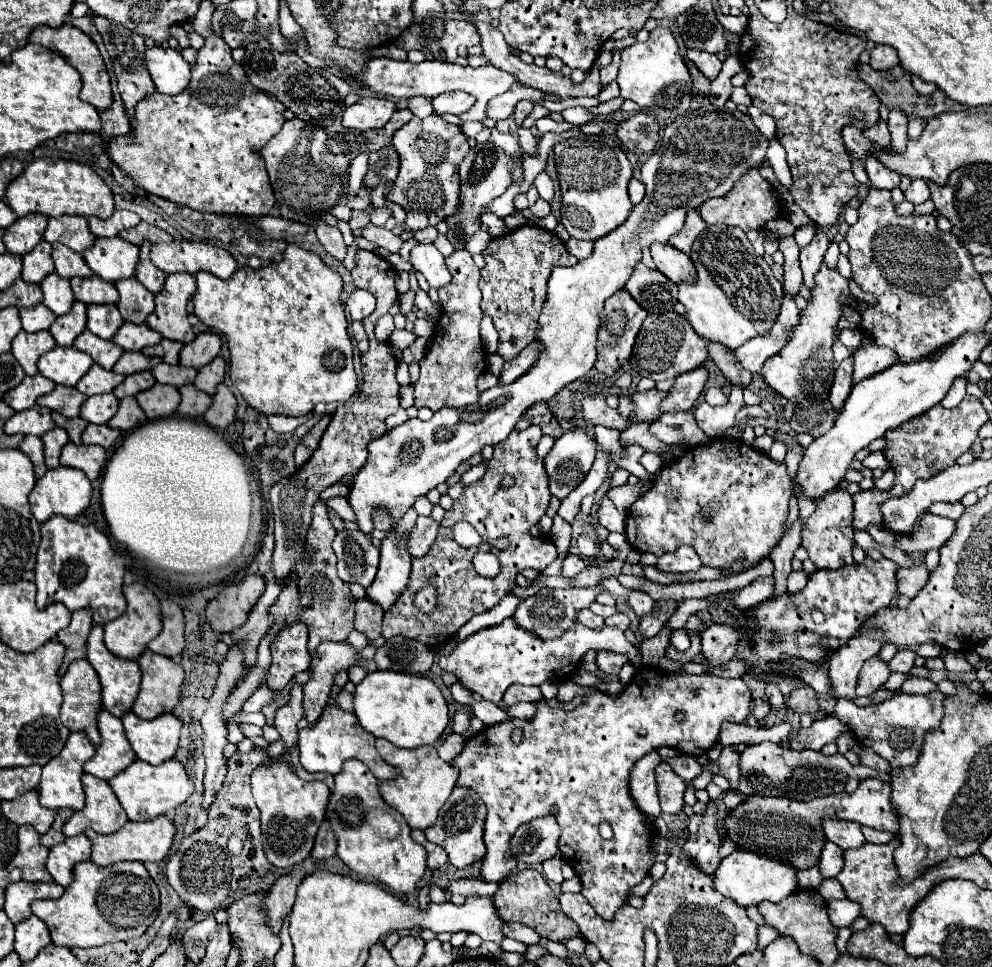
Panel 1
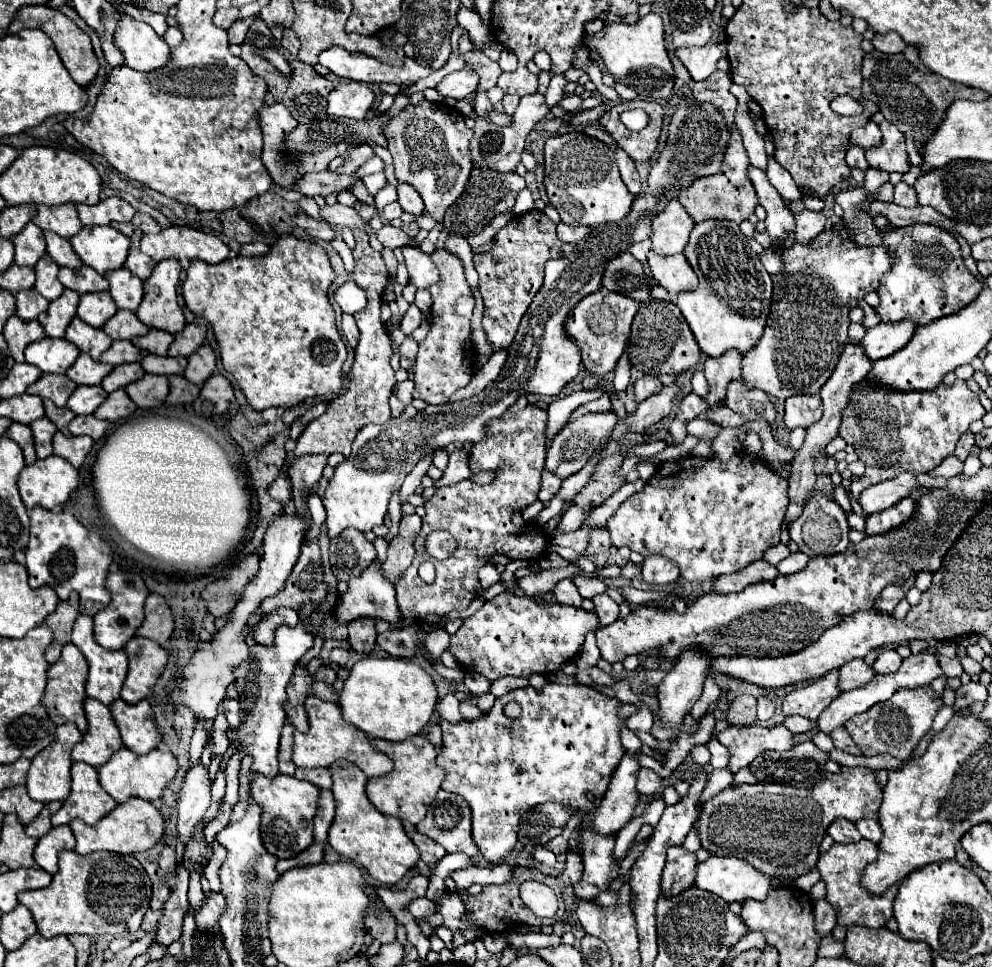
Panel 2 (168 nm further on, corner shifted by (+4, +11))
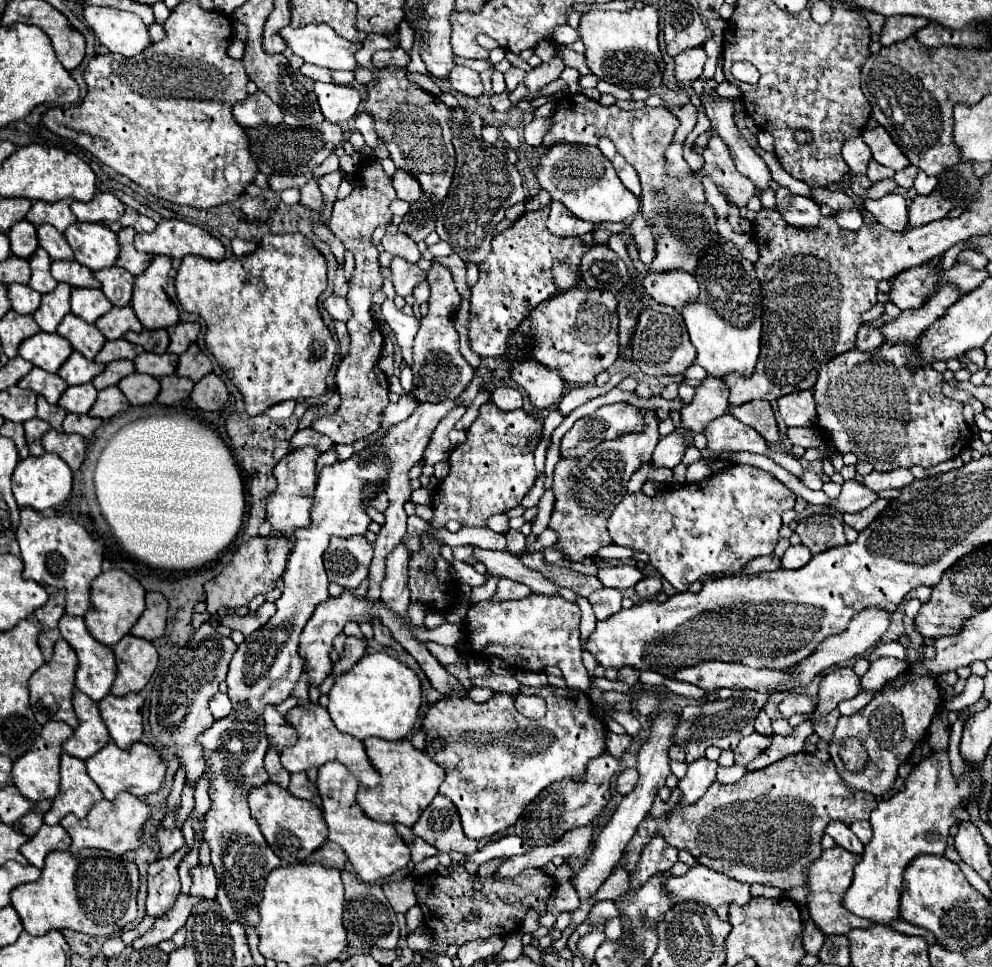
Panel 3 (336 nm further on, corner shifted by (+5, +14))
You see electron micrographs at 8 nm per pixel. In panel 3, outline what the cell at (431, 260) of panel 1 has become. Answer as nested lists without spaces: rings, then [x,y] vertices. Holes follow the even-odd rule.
[[[394,258],[390,262],[390,270],[392,270],[392,282],[396,294],[400,296],[410,296],[414,288],[426,280],[426,272],[418,264],[406,262],[404,258]]]

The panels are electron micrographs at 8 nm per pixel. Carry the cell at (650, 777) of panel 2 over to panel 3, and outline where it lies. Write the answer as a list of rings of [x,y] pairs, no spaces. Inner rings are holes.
[[[626,768],[620,776],[618,776],[618,792],[620,794],[628,794],[634,790],[638,782],[638,770],[636,768]]]

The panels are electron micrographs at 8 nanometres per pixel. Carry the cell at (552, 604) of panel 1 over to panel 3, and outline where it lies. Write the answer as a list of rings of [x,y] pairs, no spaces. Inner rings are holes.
[[[624,564],[624,566],[614,566],[614,568],[612,566],[604,566],[604,568],[600,568],[596,578],[602,582],[604,588],[626,590],[626,588],[634,586],[642,578],[642,574],[638,572],[636,566]]]

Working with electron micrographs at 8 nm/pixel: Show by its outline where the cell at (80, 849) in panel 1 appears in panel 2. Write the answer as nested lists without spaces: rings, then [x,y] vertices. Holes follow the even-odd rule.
[[[59,825],[59,827],[53,827],[45,837],[39,839],[39,843],[33,851],[33,859],[41,869],[55,875],[59,851],[73,849],[73,847],[75,847],[75,837],[73,837],[69,825]]]

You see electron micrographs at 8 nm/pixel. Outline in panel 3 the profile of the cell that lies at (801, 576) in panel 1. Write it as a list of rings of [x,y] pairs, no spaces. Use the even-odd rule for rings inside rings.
[[[804,544],[790,546],[786,550],[786,554],[782,556],[782,568],[786,568],[786,570],[798,570],[804,564],[808,564],[810,558],[812,558],[812,554],[810,554],[810,550]]]

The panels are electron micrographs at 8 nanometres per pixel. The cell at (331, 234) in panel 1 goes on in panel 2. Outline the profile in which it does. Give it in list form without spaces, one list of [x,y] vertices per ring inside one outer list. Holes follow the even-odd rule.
[[[303,197],[303,199],[299,201],[299,207],[301,207],[309,217],[313,217],[313,219],[321,219],[321,217],[319,217],[319,205],[315,203],[315,199],[311,199],[311,197]]]

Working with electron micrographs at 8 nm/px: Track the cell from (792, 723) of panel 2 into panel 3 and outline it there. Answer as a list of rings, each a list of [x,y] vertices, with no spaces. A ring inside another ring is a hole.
[[[842,666],[842,668],[828,672],[824,676],[824,680],[820,682],[818,706],[810,714],[810,720],[818,720],[818,718],[826,716],[828,712],[832,712],[838,706],[838,702],[854,698],[860,692],[858,682],[860,682],[860,676],[848,666]]]

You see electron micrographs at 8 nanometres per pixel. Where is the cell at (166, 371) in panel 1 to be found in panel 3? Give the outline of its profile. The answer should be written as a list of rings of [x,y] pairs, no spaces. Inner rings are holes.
[[[142,352],[140,356],[136,356],[134,360],[136,364],[136,372],[142,374],[152,374],[156,378],[166,376],[166,374],[174,374],[176,366],[178,366],[178,356],[176,354],[154,354],[154,352]]]

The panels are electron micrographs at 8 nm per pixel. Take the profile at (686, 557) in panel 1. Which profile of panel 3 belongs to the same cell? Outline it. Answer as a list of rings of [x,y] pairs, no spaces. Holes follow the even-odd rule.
[[[650,574],[650,576],[642,578],[634,588],[636,588],[636,592],[642,600],[650,600],[652,596],[656,596],[662,590],[662,576],[660,574]]]

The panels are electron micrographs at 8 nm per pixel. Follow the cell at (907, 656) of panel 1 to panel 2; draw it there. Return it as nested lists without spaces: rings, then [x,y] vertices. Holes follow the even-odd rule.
[[[881,649],[879,655],[877,655],[877,661],[873,663],[873,671],[877,675],[889,675],[889,673],[895,673],[899,667],[901,667],[901,657],[895,649]]]

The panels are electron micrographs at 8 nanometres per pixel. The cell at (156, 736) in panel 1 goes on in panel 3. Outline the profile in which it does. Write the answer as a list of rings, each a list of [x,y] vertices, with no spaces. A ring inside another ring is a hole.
[[[108,694],[98,704],[100,714],[102,714],[102,718],[108,726],[110,738],[120,748],[128,750],[144,734],[142,714],[140,714],[142,704],[144,704],[144,698],[140,694],[128,694],[128,696],[122,696],[122,698]]]

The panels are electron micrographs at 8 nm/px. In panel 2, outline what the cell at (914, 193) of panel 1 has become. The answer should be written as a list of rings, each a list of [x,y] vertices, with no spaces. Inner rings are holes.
[[[897,183],[895,185],[895,199],[893,199],[893,203],[895,205],[901,205],[901,207],[907,207],[907,209],[911,209],[911,207],[915,207],[917,205],[917,201],[915,201],[915,189],[913,187],[909,187],[907,183]]]

